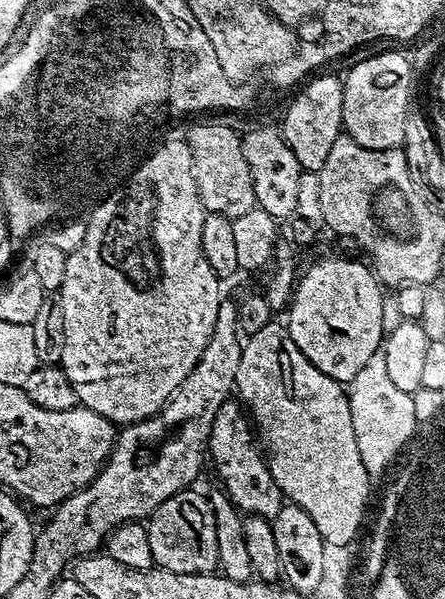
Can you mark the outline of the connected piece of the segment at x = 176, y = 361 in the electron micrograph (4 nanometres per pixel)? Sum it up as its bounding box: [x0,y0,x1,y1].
[57,141,221,427]

